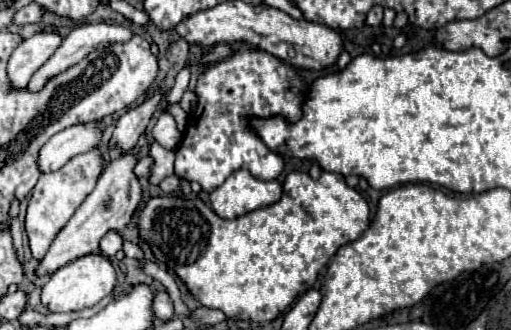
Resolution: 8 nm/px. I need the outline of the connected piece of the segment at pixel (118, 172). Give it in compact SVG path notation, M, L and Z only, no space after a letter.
M131 152L121 154L117 160L113 160L107 166L107 170L97 180L97 186L93 188L93 192L75 210L75 214L71 216L71 220L61 228L61 232L51 242L47 254L39 260L39 266L35 270L37 276L53 274L61 266L65 266L67 262L71 262L75 258L99 252L99 242L101 242L101 238L107 232L111 232L111 230L113 232L123 230L131 222L133 214L137 212L137 208L139 208L139 204L143 200L143 188L139 184L139 178L133 172L135 166L137 166L137 156L131 154Z

